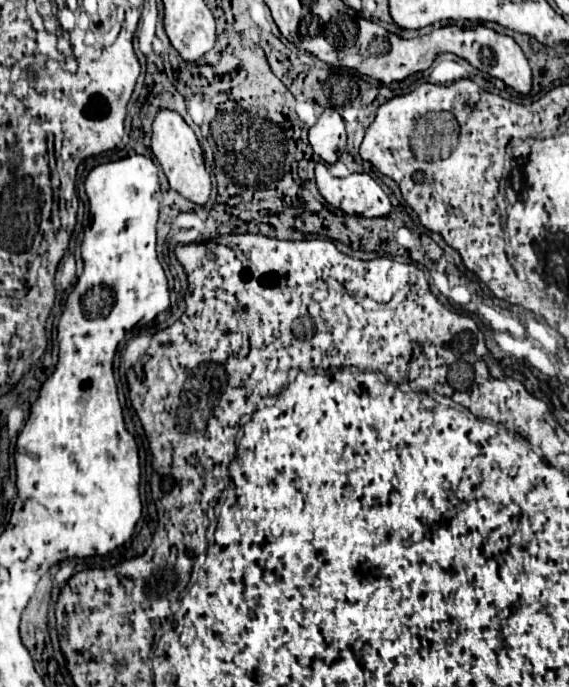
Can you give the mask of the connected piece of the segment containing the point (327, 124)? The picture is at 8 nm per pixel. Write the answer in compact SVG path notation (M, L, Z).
M327 108L309 128L309 142L315 154L319 154L327 164L337 162L339 152L345 146L345 140L345 124L333 108Z

